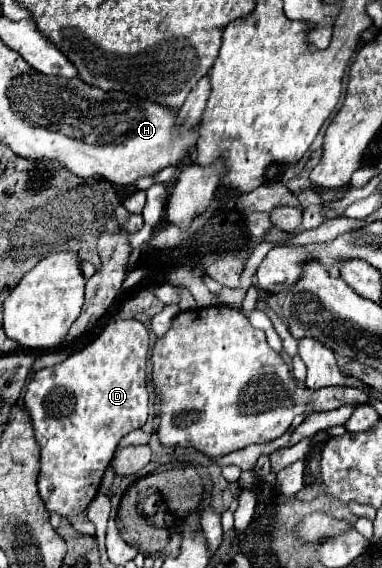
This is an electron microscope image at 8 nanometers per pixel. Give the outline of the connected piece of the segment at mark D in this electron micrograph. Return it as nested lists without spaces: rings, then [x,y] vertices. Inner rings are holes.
[[[115,320],[83,350],[71,354],[61,364],[39,370],[31,376],[23,404],[27,406],[35,440],[41,446],[39,492],[49,512],[55,512],[71,522],[79,534],[95,536],[95,524],[87,518],[87,508],[93,502],[101,478],[113,460],[117,444],[129,432],[141,428],[149,414],[149,392],[145,384],[149,332],[139,320]]]

